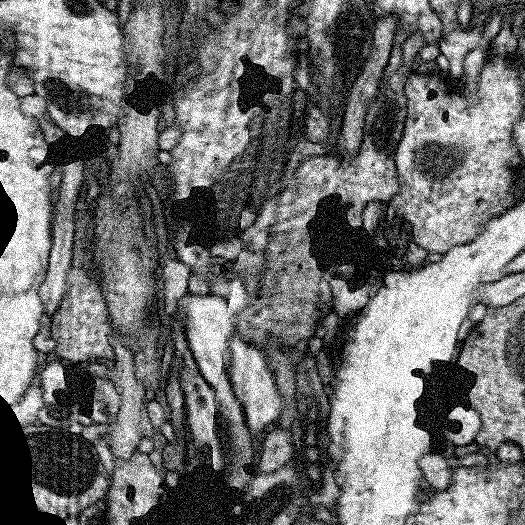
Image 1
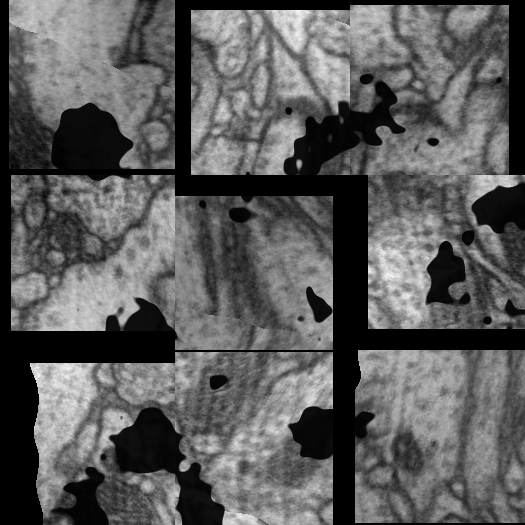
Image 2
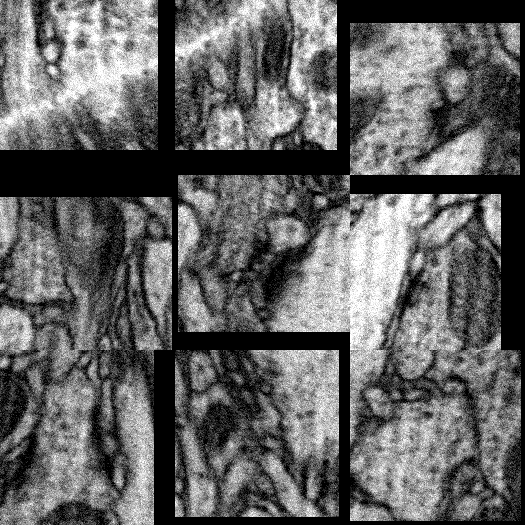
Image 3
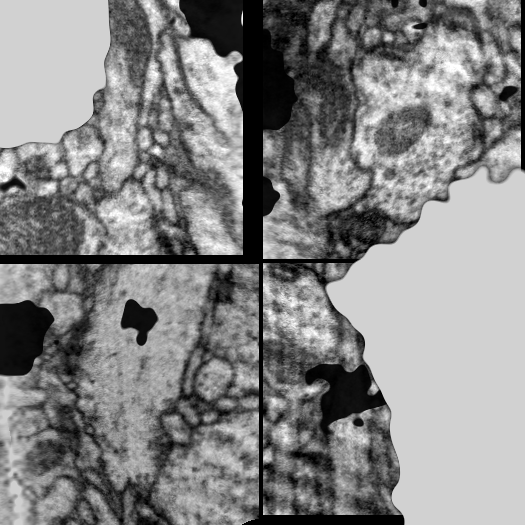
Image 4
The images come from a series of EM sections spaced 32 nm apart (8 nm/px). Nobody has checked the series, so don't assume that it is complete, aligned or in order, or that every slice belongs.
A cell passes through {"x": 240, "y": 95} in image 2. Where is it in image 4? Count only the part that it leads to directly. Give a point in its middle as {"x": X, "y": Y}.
{"x": 144, "y": 137}

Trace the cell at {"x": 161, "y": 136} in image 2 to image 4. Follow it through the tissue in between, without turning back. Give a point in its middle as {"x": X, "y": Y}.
{"x": 176, "y": 427}

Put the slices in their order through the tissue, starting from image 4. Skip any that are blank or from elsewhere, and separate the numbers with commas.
4, 3, 1, 2

